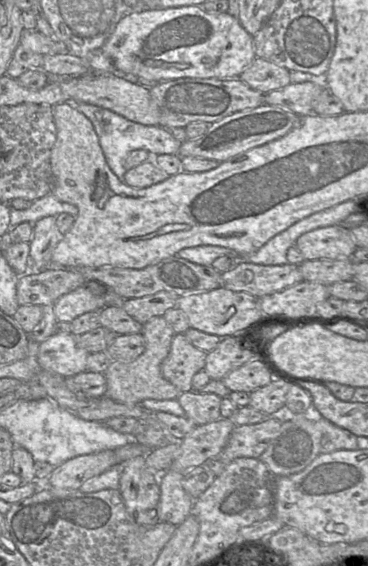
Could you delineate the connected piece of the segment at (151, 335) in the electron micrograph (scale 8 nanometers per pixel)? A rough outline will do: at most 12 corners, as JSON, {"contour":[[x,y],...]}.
{"contour":[[162,316],[142,328],[145,351],[112,361],[105,396],[125,405],[172,400],[161,374],[175,332]]}

